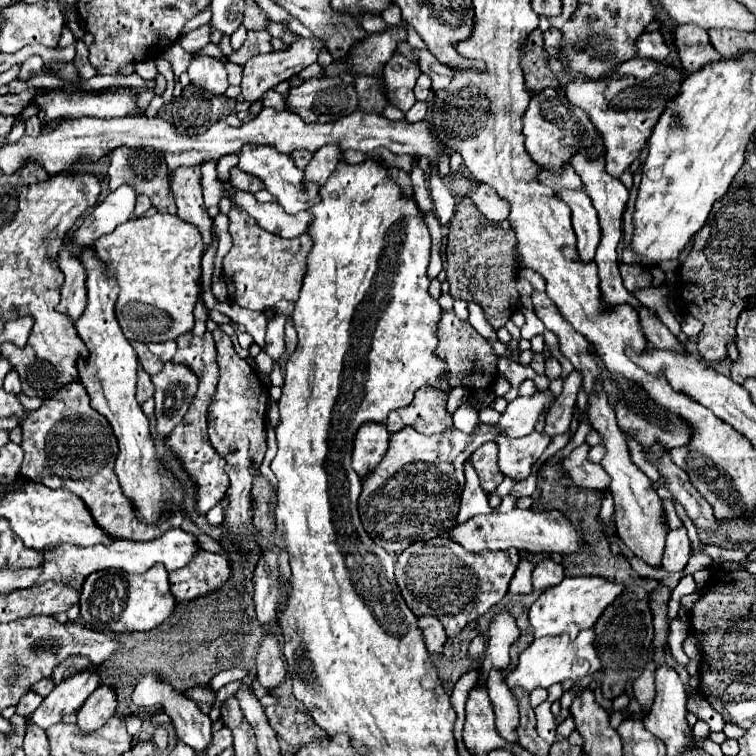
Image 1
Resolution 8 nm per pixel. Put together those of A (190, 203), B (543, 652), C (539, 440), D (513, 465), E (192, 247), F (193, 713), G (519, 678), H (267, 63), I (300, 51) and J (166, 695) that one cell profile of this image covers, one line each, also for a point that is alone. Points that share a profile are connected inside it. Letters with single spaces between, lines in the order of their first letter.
A
B G
C D
E
F J
H I

